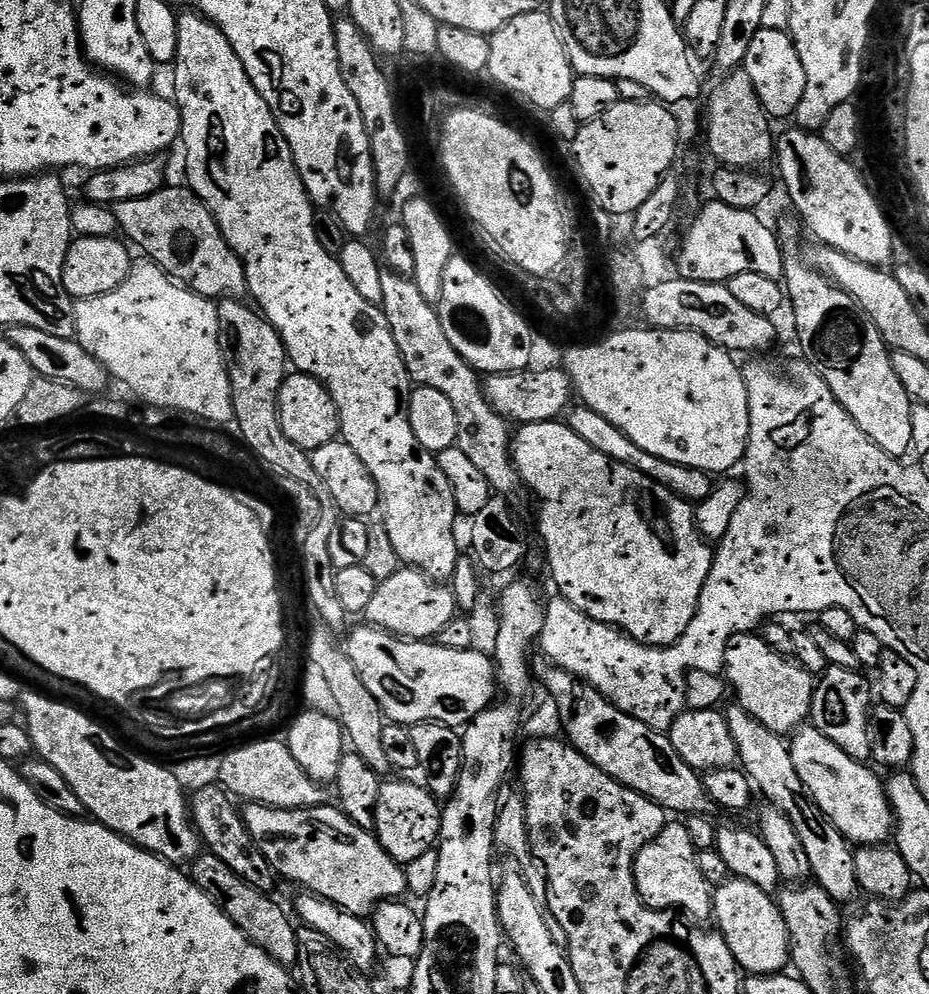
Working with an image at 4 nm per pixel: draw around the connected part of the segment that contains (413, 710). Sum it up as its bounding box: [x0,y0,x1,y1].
[346,627,498,730]

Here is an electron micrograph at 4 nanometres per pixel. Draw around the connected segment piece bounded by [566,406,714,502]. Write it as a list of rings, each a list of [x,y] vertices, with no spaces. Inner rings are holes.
[[[583,406],[576,407],[567,413],[567,426],[570,430],[574,430],[574,434],[578,434],[578,438],[582,438],[582,442],[594,446],[594,450],[598,450],[598,454],[606,454],[606,458],[614,458],[618,462],[646,474],[651,480],[656,480],[662,486],[666,486],[675,496],[680,496],[689,502],[705,500],[712,493],[714,480],[709,473],[694,470],[690,466],[666,462],[654,454],[646,454],[646,450],[642,450],[642,446],[634,446],[634,442],[630,442],[630,438],[626,438],[626,434],[622,434],[622,430],[618,430],[618,426],[606,422],[606,418],[602,418],[602,414]]]

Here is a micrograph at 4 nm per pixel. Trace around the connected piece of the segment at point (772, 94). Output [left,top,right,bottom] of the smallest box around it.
[742,28,806,120]

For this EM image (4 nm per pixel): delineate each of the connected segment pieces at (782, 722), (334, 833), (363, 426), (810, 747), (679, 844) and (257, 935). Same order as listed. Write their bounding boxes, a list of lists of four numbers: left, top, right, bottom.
[[723,632,813,737],[242,802,408,917],[174,11,462,581],[790,726,893,846],[632,822,714,922],[190,855,298,966]]

